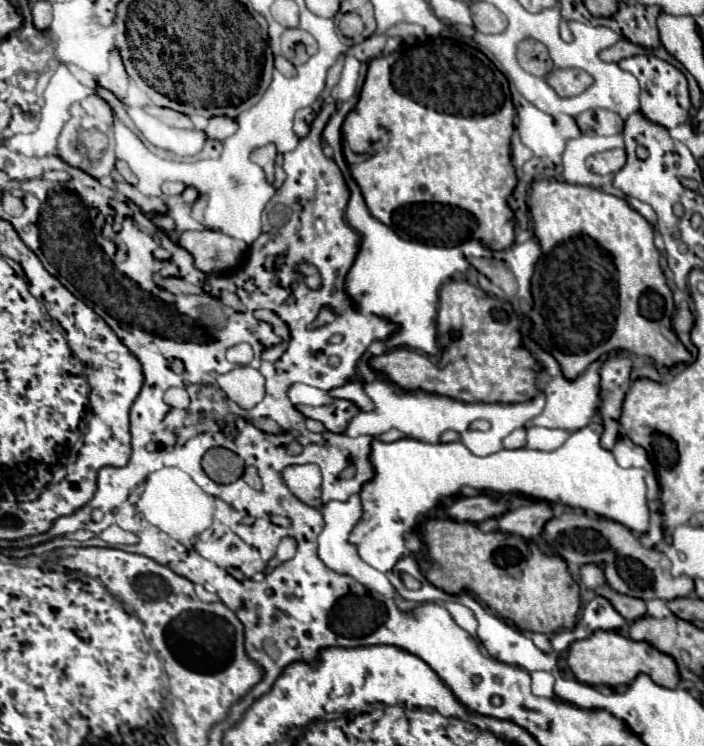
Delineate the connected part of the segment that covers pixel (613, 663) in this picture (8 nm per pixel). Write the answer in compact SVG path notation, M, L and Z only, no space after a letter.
M594 631L590 637L574 641L570 645L568 665L574 673L574 677L586 685L610 685L610 687L628 685L640 673L650 675L654 683L668 687L668 689L678 687L678 683L680 683L680 673L678 673L678 667L672 657L660 653L650 643L628 639L616 631Z

